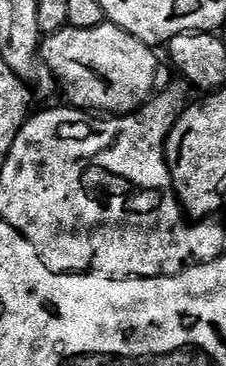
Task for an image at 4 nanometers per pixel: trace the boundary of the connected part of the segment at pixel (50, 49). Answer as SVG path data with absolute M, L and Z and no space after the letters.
M105 23L98 27L90 27L89 29L73 29L71 27L63 27L57 33L52 33L43 38L40 46L40 58L44 60L44 65L51 71L53 77L56 79L56 84L68 96L67 104L74 109L83 109L93 115L123 115L125 113L135 113L149 97L153 96L156 85L156 72L160 69L160 61L156 58L157 50L151 45L147 45L145 41L140 41L134 35L130 35L126 31L122 31L122 27Z

